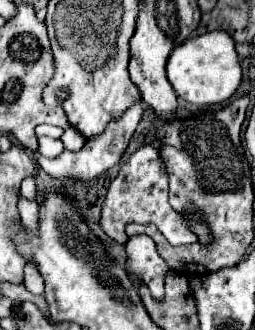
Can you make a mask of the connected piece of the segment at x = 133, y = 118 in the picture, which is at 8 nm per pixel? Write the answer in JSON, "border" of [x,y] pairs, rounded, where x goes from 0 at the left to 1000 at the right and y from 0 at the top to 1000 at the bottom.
{"border":[[[545,303],[545,315],[514,321],[467,364],[443,364],[420,382],[420,400],[404,400],[404,412],[341,418],[333,442],[310,461],[255,455],[231,479],[208,479],[208,485],[161,473],[153,461],[137,461],[137,485],[161,503],[161,515],[176,515],[208,545],[271,539],[271,545],[310,545],[310,552],[365,552],[365,545],[380,545],[396,527],[412,527],[435,503],[451,503],[475,485],[475,473],[482,473],[482,461],[490,461],[490,448],[498,448],[498,436],[514,424],[514,406],[529,400],[537,376],[553,364],[553,345],[561,345],[561,315]]]}

